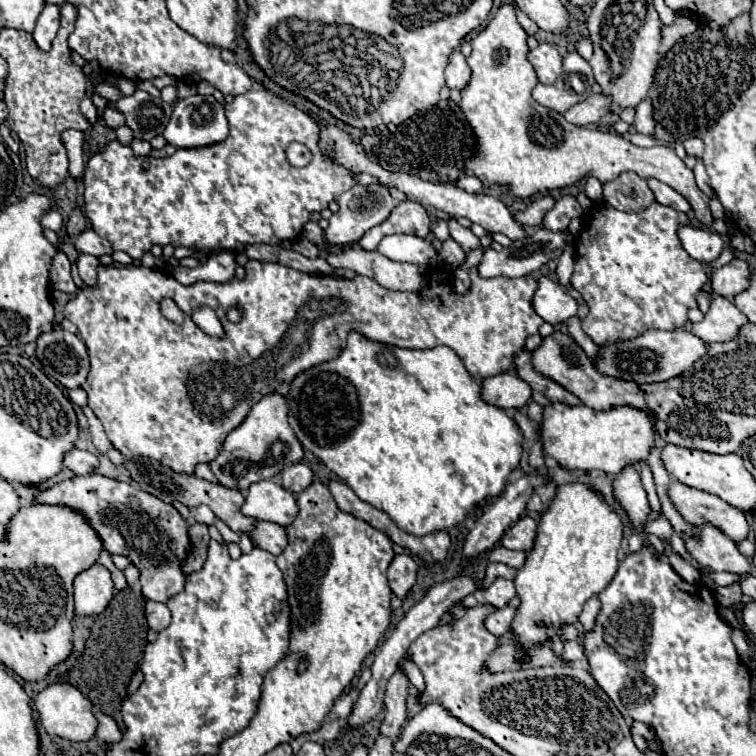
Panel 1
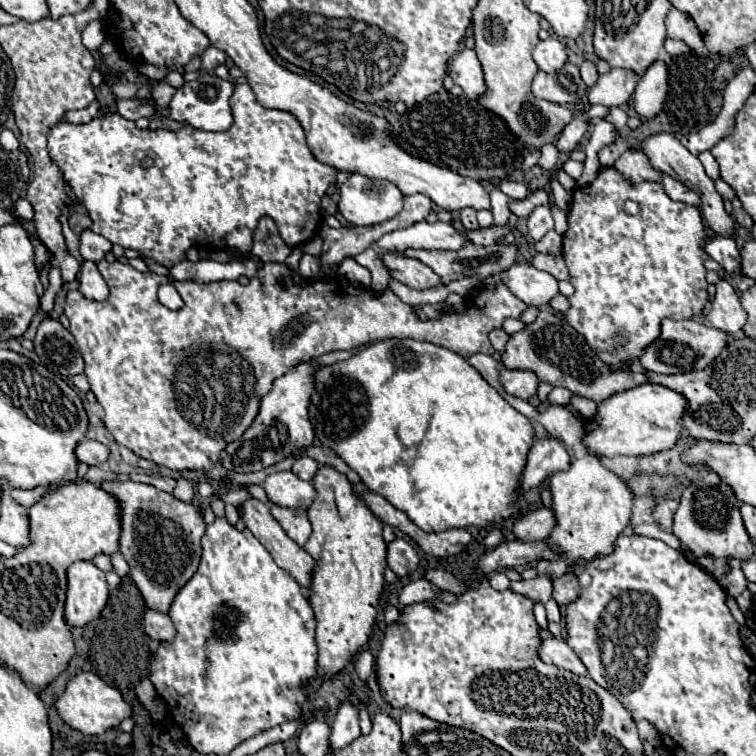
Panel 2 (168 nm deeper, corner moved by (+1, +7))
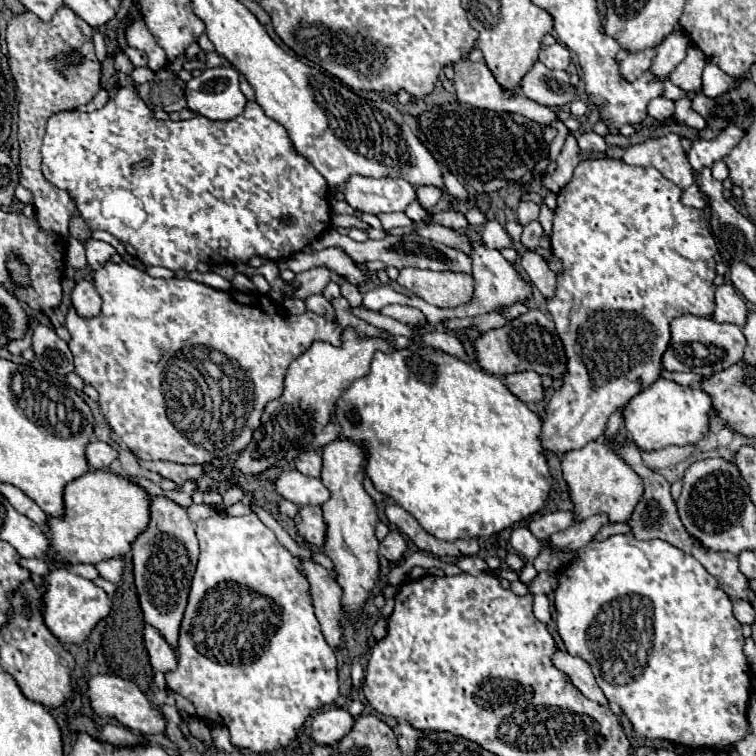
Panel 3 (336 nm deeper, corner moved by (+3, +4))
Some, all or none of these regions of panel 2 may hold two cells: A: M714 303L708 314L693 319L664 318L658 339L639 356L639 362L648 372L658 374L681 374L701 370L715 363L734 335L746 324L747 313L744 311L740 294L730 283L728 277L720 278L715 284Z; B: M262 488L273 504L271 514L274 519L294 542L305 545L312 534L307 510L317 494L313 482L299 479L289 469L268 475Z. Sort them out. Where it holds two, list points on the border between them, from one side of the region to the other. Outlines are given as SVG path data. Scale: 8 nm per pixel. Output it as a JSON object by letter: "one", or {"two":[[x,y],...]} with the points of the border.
{"A":{"two":[[701,318],[706,325],[725,330],[730,335]]},"B":{"two":[[273,504],[290,507],[301,506],[306,510]]}}

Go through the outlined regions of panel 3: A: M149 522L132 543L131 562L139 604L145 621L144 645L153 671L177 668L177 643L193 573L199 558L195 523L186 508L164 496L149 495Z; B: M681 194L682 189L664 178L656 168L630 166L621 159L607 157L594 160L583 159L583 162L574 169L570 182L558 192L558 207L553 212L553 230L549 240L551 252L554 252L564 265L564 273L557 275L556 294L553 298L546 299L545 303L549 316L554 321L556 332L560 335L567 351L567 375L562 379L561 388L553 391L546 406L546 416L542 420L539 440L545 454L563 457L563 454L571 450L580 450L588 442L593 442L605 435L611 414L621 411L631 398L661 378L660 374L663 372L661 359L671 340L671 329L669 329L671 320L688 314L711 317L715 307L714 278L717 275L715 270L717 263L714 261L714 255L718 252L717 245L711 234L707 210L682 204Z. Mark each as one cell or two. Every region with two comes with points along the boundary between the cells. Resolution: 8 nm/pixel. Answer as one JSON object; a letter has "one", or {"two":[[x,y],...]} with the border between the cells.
{"A":{"two":[[145,623],[153,625],[176,649]]},"B":"one"}

